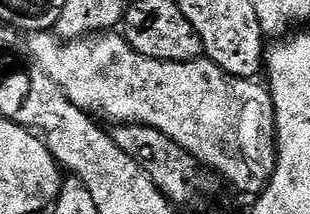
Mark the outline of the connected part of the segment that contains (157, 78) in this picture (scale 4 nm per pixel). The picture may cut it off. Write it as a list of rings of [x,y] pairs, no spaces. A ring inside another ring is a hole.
[[[52,31],[35,32],[28,37],[27,52],[30,57],[37,59],[36,64],[40,71],[46,72],[51,78],[53,84],[58,84],[64,90],[65,96],[77,108],[82,108],[85,112],[92,114],[94,117],[102,118],[106,116],[109,122],[118,124],[146,124],[155,130],[163,130],[179,146],[183,146],[187,151],[200,160],[206,168],[217,173],[226,185],[234,184],[241,192],[246,192],[250,198],[256,198],[261,195],[263,189],[269,185],[269,180],[273,176],[273,171],[277,166],[277,123],[275,122],[275,110],[273,109],[273,99],[269,93],[268,87],[264,83],[259,84],[256,79],[244,80],[241,77],[233,77],[225,73],[223,69],[215,64],[211,59],[198,58],[195,60],[184,60],[175,62],[174,60],[152,60],[136,50],[126,42],[124,35],[121,34],[97,34],[92,38],[82,38],[80,40],[71,40],[63,43],[60,36]]]

